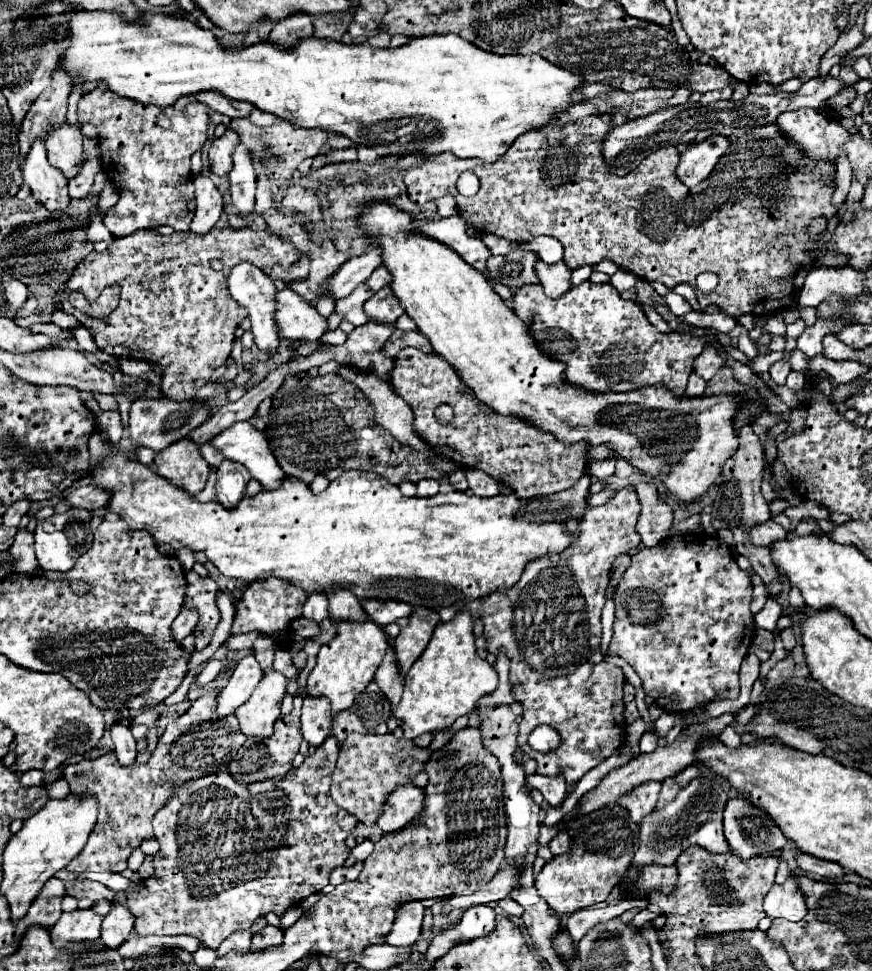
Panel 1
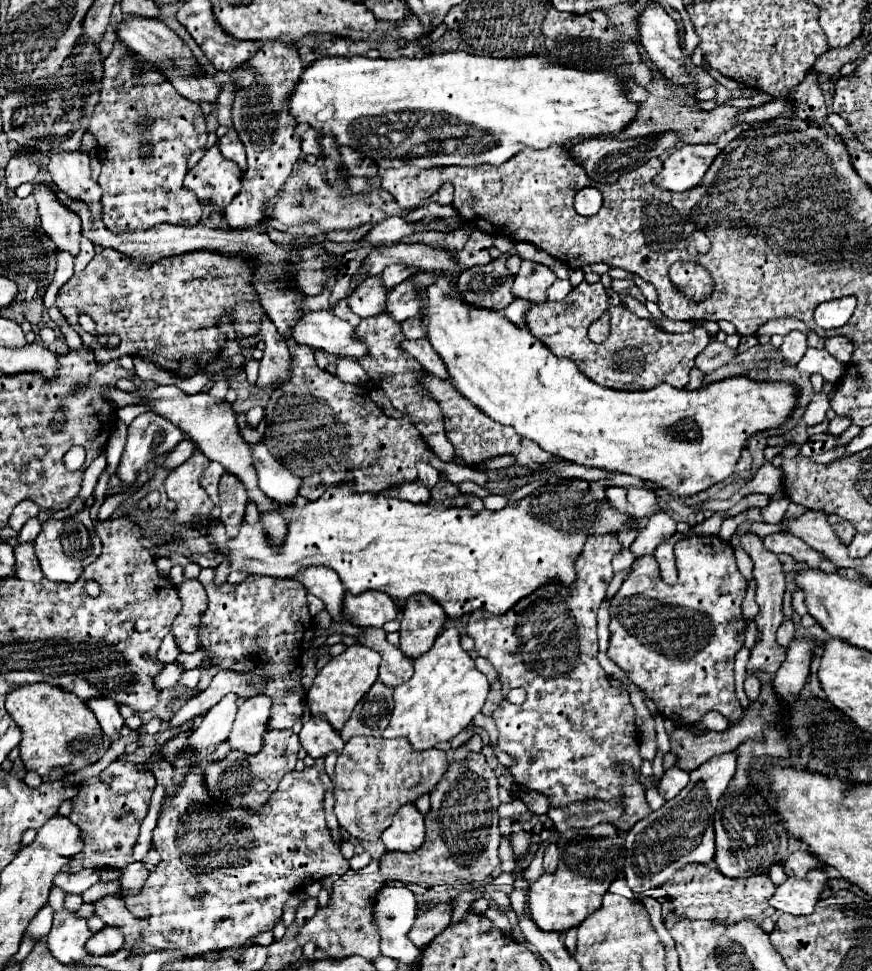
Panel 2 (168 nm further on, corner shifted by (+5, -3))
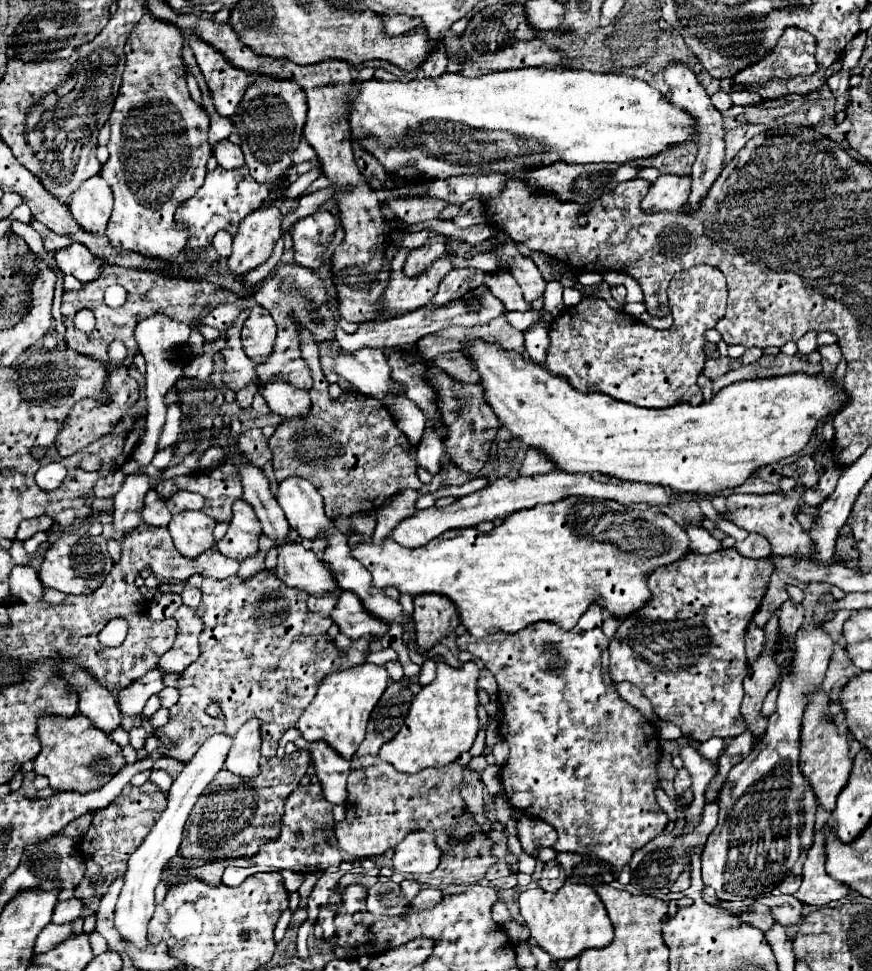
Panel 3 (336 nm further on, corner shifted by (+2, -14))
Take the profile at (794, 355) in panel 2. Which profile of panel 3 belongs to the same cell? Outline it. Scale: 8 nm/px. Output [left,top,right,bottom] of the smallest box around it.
[796,333,816,355]

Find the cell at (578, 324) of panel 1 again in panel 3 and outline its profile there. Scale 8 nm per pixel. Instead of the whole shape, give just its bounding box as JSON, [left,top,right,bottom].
[544,265,726,407]

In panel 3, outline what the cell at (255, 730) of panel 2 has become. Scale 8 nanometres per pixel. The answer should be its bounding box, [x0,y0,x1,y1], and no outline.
[226,719,262,777]

